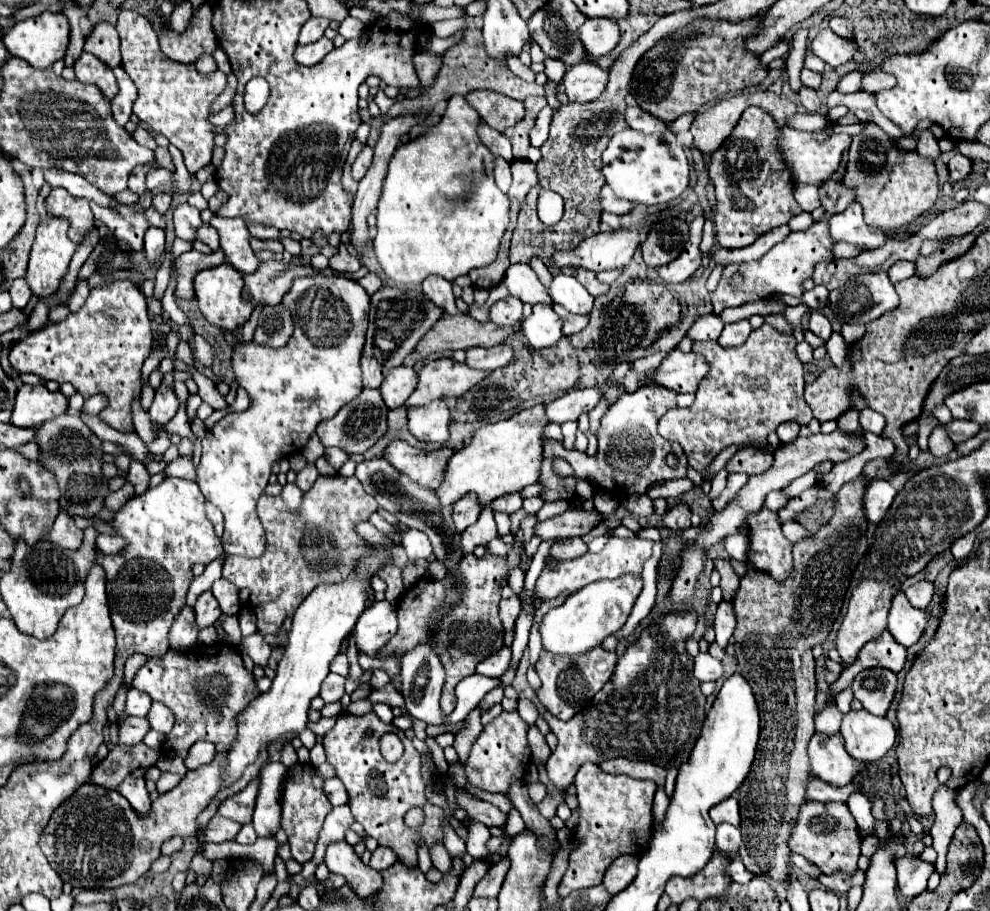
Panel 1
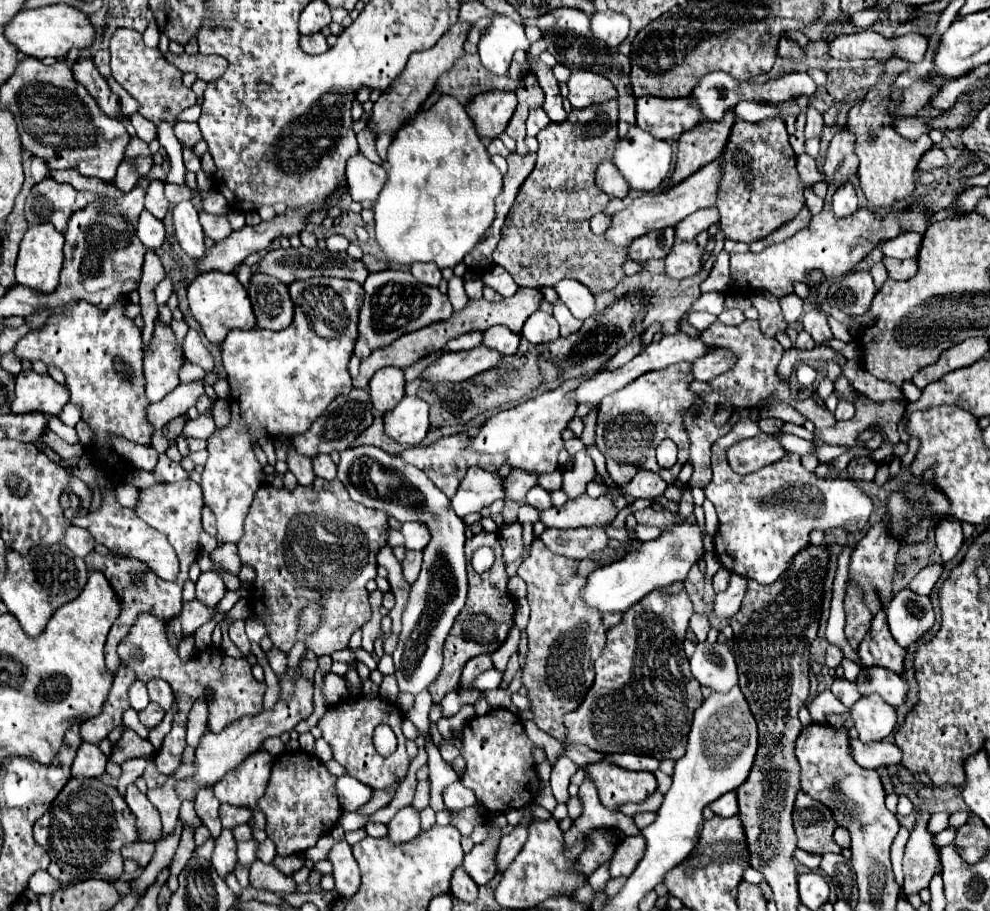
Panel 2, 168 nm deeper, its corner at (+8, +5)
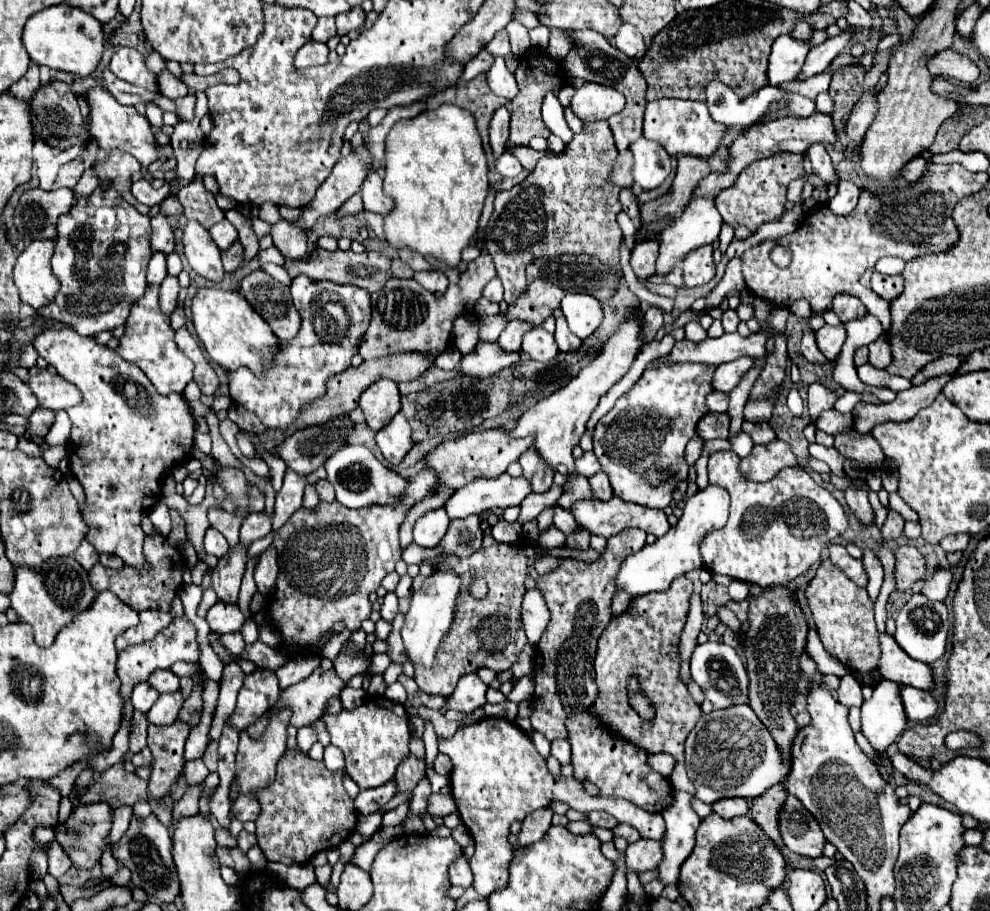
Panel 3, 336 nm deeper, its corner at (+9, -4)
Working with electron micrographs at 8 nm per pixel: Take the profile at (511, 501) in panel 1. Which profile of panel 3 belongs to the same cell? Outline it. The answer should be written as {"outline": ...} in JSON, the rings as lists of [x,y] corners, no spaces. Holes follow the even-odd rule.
{"outline":[[[529,448],[521,458],[519,458],[519,464],[521,464],[521,468],[523,468],[523,478],[527,478],[529,482],[531,482],[531,488],[533,488],[533,492],[547,492],[549,488],[551,488],[551,484],[553,484],[553,470],[551,468],[547,468],[541,460],[539,460],[539,456],[537,456],[537,452],[533,450],[533,448]]]}

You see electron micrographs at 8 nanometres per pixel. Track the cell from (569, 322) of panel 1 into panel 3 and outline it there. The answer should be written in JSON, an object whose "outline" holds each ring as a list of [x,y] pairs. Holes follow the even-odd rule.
{"outline":[[[557,318],[557,330],[555,330],[555,340],[559,344],[561,352],[569,352],[569,350],[577,350],[581,346],[581,338],[577,338],[569,328],[565,318]]]}

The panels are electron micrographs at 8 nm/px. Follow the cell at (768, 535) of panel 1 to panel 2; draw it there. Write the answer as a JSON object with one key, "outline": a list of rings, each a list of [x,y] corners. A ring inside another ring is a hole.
{"outline":[[[786,453],[780,461],[750,475],[734,473],[726,455],[712,455],[712,471],[712,481],[704,487],[704,493],[714,503],[720,521],[714,535],[714,553],[728,571],[756,579],[762,585],[774,583],[788,569],[792,557],[810,545],[810,533],[814,529],[842,527],[846,531],[862,531],[872,513],[872,501],[856,487],[854,481],[818,477],[814,471],[806,471],[802,467],[802,459],[796,453]]]}

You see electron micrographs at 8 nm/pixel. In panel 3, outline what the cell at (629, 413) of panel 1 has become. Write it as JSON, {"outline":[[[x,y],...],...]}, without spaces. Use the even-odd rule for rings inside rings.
{"outline":[[[661,362],[661,366],[645,370],[633,388],[617,400],[613,410],[597,422],[593,450],[597,450],[601,470],[609,476],[615,496],[649,508],[667,508],[671,504],[675,486],[687,480],[689,466],[685,464],[683,452],[695,434],[695,424],[707,414],[705,396],[711,392],[713,372],[715,366],[707,364]],[[623,416],[631,418],[629,424],[623,422]],[[651,466],[655,470],[675,470],[675,478],[663,482],[663,486],[651,486],[643,482],[643,470]]]}

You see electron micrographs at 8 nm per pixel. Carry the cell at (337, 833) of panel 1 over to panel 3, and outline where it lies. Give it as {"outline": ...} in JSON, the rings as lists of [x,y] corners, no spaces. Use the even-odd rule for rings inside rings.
{"outline":[[[409,754],[395,772],[395,784],[397,784],[397,792],[411,792],[417,782],[425,776],[425,760],[415,758],[413,754]]]}

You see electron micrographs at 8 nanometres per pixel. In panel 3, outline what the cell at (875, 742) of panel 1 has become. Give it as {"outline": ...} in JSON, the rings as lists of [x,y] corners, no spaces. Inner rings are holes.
{"outline":[[[881,680],[873,688],[871,700],[861,706],[861,732],[879,752],[885,752],[905,730],[907,718],[899,698],[899,684]]]}

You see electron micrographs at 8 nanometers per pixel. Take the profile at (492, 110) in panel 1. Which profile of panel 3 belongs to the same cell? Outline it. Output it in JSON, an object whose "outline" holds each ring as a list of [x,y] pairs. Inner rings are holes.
{"outline":[[[501,106],[499,110],[495,110],[495,114],[491,116],[489,122],[489,142],[491,142],[491,150],[493,154],[499,158],[505,150],[507,138],[509,138],[509,110],[505,106]]]}

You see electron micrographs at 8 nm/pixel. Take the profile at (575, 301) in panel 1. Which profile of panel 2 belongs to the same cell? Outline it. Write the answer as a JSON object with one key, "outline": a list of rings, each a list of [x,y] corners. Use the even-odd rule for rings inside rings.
{"outline":[[[562,279],[556,283],[554,287],[560,295],[560,301],[570,309],[570,313],[584,321],[594,313],[594,295],[590,293],[588,287],[584,287],[580,281],[576,279]]]}

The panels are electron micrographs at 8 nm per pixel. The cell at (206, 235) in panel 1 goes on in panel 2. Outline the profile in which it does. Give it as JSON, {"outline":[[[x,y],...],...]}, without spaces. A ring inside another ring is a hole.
{"outline":[[[200,211],[200,223],[204,227],[206,237],[214,239],[214,241],[222,241],[224,237],[228,237],[232,233],[232,227],[226,219],[226,215],[210,215]]]}

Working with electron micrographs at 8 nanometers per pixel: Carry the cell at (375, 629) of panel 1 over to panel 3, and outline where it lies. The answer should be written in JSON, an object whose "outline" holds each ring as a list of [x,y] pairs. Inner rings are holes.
{"outline":[[[345,686],[341,692],[341,704],[343,708],[357,708],[365,702],[365,692],[363,690],[355,690],[351,686]]]}

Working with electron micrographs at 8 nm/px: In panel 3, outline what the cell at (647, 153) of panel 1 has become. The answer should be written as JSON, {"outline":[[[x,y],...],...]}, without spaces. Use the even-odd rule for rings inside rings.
{"outline":[[[639,138],[631,144],[633,180],[643,190],[655,190],[671,172],[671,156],[653,140]]]}

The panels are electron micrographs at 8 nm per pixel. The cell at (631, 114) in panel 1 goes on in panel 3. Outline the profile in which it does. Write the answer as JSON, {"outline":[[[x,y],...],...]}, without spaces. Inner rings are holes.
{"outline":[[[655,100],[649,102],[645,108],[645,120],[643,120],[643,136],[647,140],[659,142],[667,154],[693,154],[693,156],[711,156],[719,148],[719,142],[725,138],[727,126],[717,124],[709,112],[705,102],[697,100]]]}

